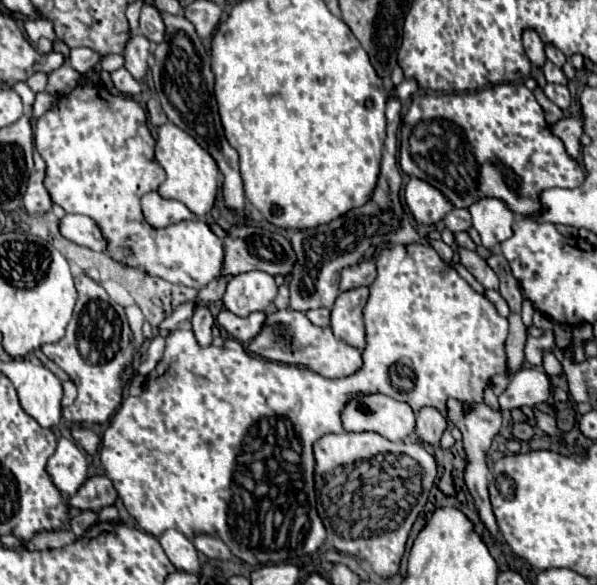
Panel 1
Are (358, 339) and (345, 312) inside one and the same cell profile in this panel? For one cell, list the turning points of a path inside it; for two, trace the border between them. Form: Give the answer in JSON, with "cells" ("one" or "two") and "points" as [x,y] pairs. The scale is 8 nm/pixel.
{"cells":"one","points":[[354,335]]}

